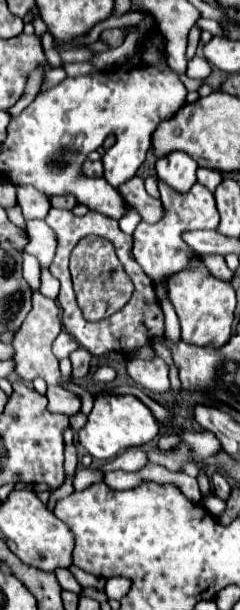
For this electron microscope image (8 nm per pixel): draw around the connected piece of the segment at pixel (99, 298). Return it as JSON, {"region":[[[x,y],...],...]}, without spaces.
{"region":[[[84,237],[80,243],[74,247],[70,255],[70,273],[72,279],[82,279],[90,281],[90,321],[100,321],[110,317],[114,311],[126,305],[126,301],[132,295],[132,281],[126,277],[124,267],[120,265],[112,243],[104,237]]]}

